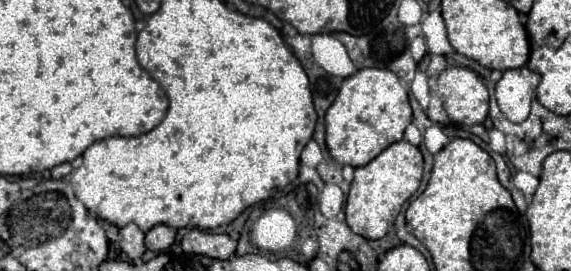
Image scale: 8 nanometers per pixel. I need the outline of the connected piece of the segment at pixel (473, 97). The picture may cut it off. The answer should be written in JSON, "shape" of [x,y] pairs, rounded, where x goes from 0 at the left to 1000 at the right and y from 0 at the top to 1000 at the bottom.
{"shape":[[[809,244],[781,251],[767,288],[767,332],[792,450],[823,465],[841,458],[855,428],[855,332],[841,280]]]}

